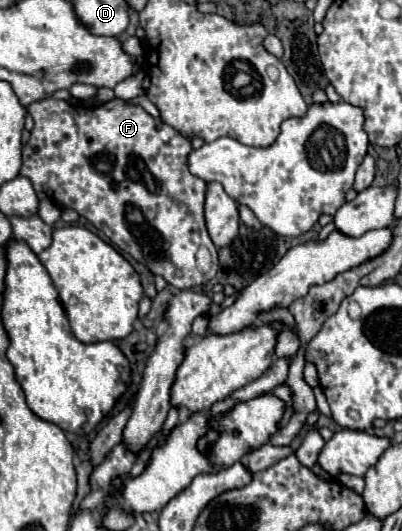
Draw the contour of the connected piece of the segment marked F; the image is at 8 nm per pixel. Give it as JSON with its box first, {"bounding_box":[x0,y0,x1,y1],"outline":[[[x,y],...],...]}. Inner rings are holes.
{"bounding_box":[21,98,219,290],"outline":[[[49,98],[41,100],[41,104],[31,104],[29,114],[35,126],[23,146],[21,176],[29,178],[33,188],[35,182],[39,182],[41,190],[61,208],[71,208],[79,216],[85,216],[119,250],[131,254],[137,262],[145,264],[153,274],[163,276],[179,290],[195,288],[219,270],[217,248],[205,230],[203,202],[207,184],[189,172],[187,156],[193,148],[185,136],[147,114],[141,106],[123,104],[119,98],[93,108],[75,108],[69,102]],[[201,244],[207,246],[213,260],[211,270],[205,274],[199,272],[195,264],[195,254]]]}

